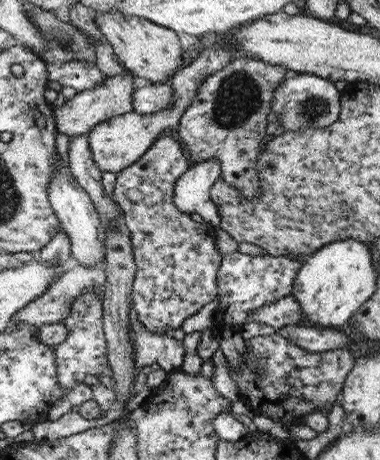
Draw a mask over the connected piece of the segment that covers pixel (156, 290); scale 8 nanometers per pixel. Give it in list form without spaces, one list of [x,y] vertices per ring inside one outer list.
[[[163,132],[156,143],[135,164],[116,174],[112,200],[123,214],[124,225],[132,236],[136,262],[133,282],[133,303],[137,317],[144,327],[154,334],[171,334],[183,328],[184,321],[200,311],[219,295],[217,278],[221,256],[215,249],[214,229],[201,229],[201,223],[193,221],[189,213],[181,213],[174,202],[176,182],[191,167],[189,157],[181,149],[179,141]]]

